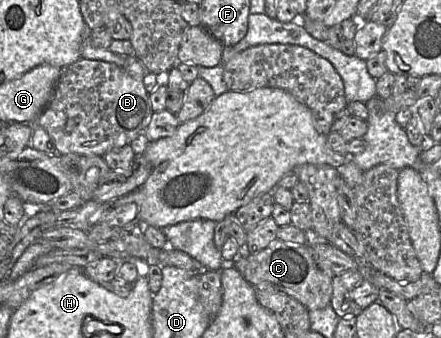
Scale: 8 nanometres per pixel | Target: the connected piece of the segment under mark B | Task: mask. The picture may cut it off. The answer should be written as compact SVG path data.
M81 58L61 68L49 103L33 123L48 132L59 155L74 153L104 156L114 147L130 144L140 132L144 133L153 112L149 93L141 78L131 76L123 67L114 63Z

